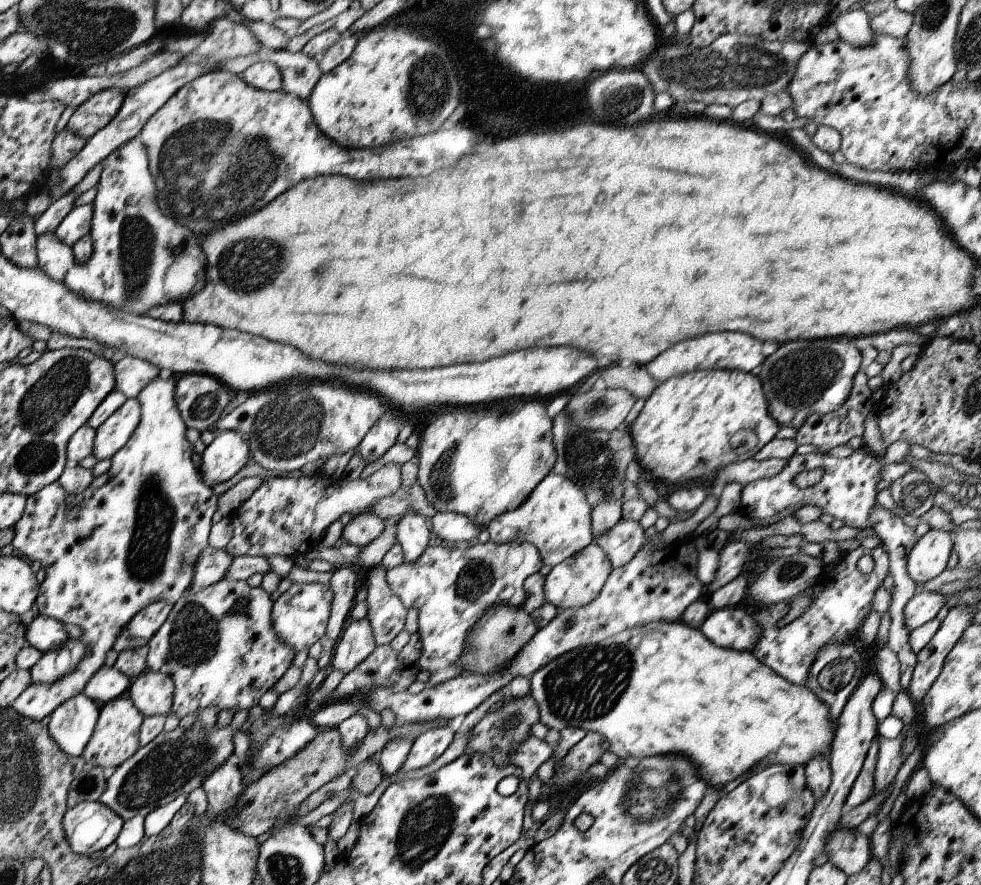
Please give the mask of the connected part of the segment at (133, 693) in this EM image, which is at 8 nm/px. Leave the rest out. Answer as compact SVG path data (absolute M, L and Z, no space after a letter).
M145 670L132 680L126 696L134 701L136 708L143 713L145 718L154 715L167 715L174 703L175 683L168 674Z

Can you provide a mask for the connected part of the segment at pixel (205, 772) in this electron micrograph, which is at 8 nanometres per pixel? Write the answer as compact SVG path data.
M198 719L188 730L178 725L171 732L162 731L114 770L114 774L106 779L106 790L99 801L119 813L125 821L138 814L145 817L152 810L164 807L182 794L189 795L201 786L218 766L232 756L234 734L230 725L206 730Z

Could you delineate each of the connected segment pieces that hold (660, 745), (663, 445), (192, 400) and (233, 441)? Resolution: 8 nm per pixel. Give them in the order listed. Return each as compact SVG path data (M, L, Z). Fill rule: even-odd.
M682 620L675 623L650 622L650 624L640 626L640 628L628 628L620 634L606 637L600 642L588 644L588 646L582 646L582 648L576 648L568 654L558 656L556 660L552 660L550 664L546 664L544 668L534 672L528 679L531 684L529 693L540 708L539 721L547 728L556 728L559 731L564 730L564 728L582 728L586 732L598 732L600 736L604 736L608 740L609 751L617 754L621 762L628 757L648 758L649 756L666 756L666 754L680 756L682 754L694 764L694 768L698 768L698 776L704 778L712 787L724 786L740 776L754 772L758 767L765 769L767 766L774 766L774 764L791 767L806 766L812 758L826 758L832 750L831 744L834 742L834 735L836 734L834 722L830 720L828 706L808 686L788 682L772 668L762 664L751 651L737 651L716 646L704 636L699 628L692 628Z
M695 370L659 383L629 431L640 466L671 484L683 484L701 478L706 472L716 472L727 464L753 458L777 436L780 427L770 416L758 375L740 370Z
M205 374L182 375L176 382L176 406L180 409L180 416L183 417L187 428L194 428L200 433L212 429L214 422L222 416L224 408L236 394L235 390L228 388L217 378Z
M225 430L201 454L202 480L212 488L230 480L242 470L250 458L250 443L238 431Z

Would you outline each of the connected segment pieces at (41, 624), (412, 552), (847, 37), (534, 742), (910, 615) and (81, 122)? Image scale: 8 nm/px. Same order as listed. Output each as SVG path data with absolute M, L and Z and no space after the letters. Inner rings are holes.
M29 616L25 619L26 638L28 644L40 649L43 653L46 650L58 650L62 642L68 640L68 630L62 626L61 620L50 616Z
M408 512L400 516L396 526L396 540L404 552L403 564L416 562L418 556L422 556L424 550L428 548L430 537L429 520L424 516L416 512Z
M863 8L840 14L833 24L840 34L841 41L854 48L864 48L874 40L869 14Z
M531 734L512 752L510 762L522 770L522 780L528 784L532 776L538 772L538 768L542 766L542 762L550 758L550 754L552 747Z
M918 590L908 604L904 606L904 624L908 630L914 630L932 620L940 608L945 605L948 597L940 593Z
M114 88L102 90L74 109L65 129L88 140L111 123L123 108L125 93Z

